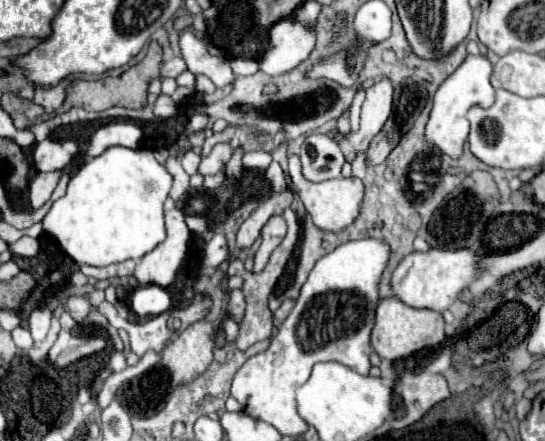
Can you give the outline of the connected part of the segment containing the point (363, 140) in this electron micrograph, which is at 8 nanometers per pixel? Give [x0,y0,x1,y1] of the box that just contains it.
[339,78,393,162]

